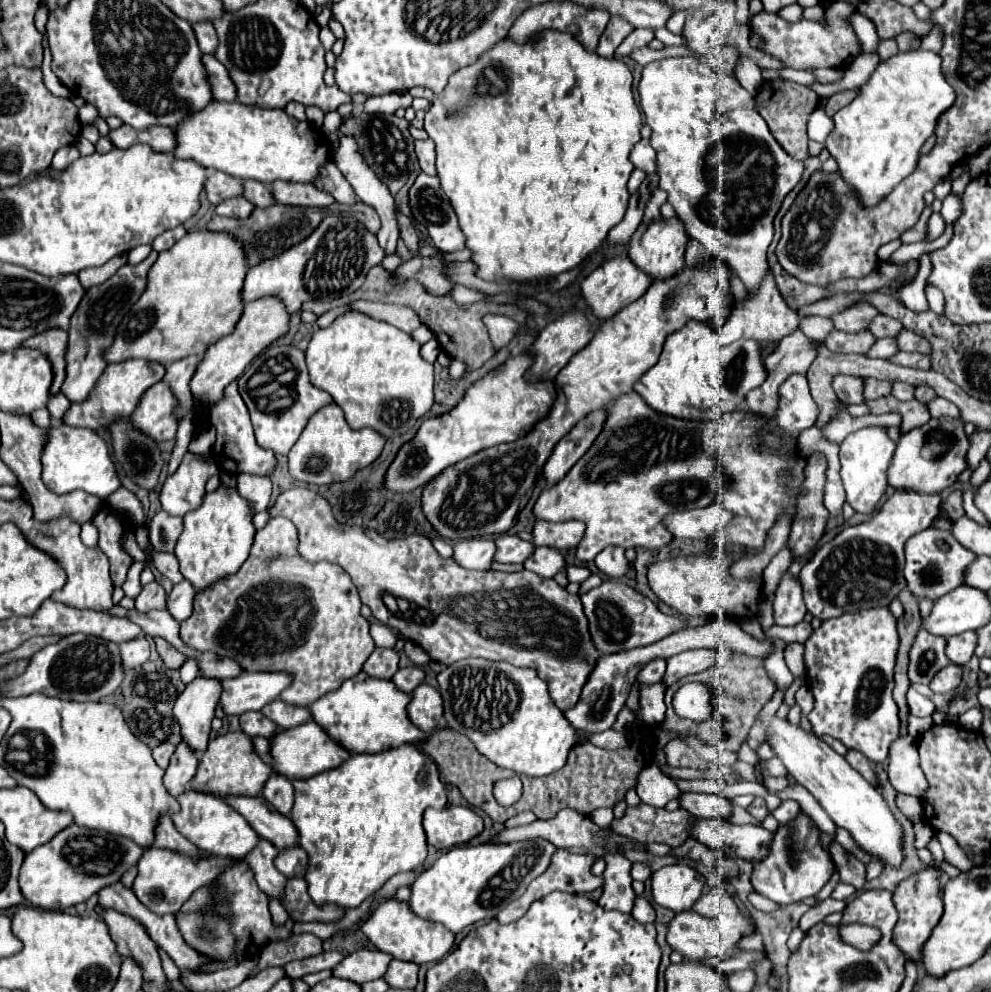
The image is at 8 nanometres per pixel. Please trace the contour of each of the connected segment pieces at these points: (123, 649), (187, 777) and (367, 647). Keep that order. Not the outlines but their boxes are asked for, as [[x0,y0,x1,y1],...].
[[120,637,150,671],[164,741,198,797],[180,517,374,705]]

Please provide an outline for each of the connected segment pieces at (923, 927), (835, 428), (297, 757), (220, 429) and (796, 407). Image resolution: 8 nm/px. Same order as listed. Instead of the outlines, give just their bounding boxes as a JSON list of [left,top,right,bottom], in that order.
[[894,869,942,961],[822,401,902,445],[270,721,350,779],[210,381,276,477],[776,373,818,441]]

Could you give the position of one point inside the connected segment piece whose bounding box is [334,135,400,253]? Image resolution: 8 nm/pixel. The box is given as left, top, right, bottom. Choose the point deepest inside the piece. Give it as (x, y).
(349, 160)

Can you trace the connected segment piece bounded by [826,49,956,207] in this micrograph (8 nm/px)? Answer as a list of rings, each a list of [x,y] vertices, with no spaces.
[[[912,49],[900,51],[898,55],[882,61],[870,79],[858,89],[856,99],[840,109],[834,115],[834,129],[826,139],[826,149],[838,161],[838,169],[842,171],[844,179],[854,187],[862,205],[874,205],[878,199],[888,195],[906,175],[910,175],[918,161],[918,151],[926,143],[930,135],[934,135],[938,117],[950,109],[956,101],[954,89],[946,83],[942,73],[942,57],[934,51]]]

